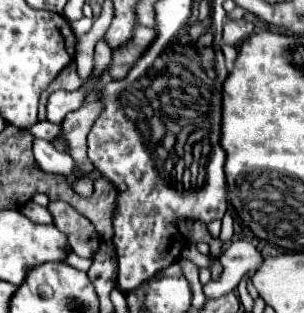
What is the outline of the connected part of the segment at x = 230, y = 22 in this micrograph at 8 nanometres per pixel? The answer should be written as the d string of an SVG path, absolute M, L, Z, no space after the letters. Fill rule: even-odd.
M227 17L225 27L223 27L223 43L239 45L251 33L253 33L253 23L249 23L245 19L229 19Z

